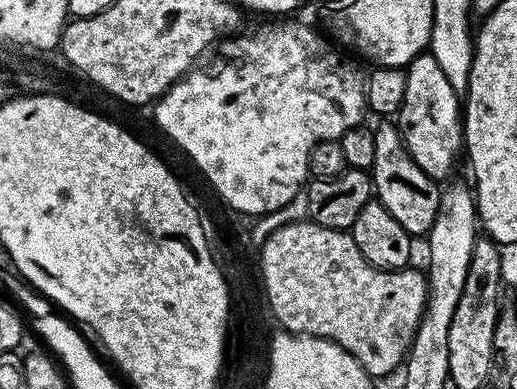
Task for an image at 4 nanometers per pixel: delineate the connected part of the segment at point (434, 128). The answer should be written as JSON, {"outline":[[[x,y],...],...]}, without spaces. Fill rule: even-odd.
{"outline":[[[430,53],[418,55],[412,63],[407,64],[405,77],[405,101],[397,116],[397,126],[403,145],[409,157],[413,159],[433,180],[443,178],[461,159],[464,150],[463,120],[461,118],[461,95],[449,85],[441,65]]]}

